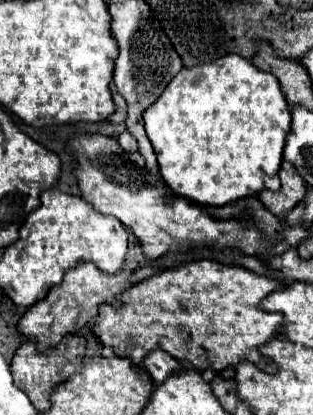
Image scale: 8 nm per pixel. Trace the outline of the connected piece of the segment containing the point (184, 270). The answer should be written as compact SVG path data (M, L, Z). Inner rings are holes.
M201 259L165 269L159 275L135 283L121 295L125 305L117 309L111 303L103 303L99 315L93 319L93 331L103 345L115 349L115 355L127 357L135 365L159 347L199 371L221 371L249 359L261 371L275 373L277 365L269 357L261 357L259 349L279 335L283 315L267 313L259 305L263 297L283 287L285 283L279 279L237 265Z

